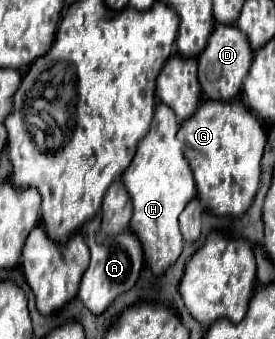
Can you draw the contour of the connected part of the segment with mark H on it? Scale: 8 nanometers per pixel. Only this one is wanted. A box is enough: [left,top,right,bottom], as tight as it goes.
[123,102,195,274]

